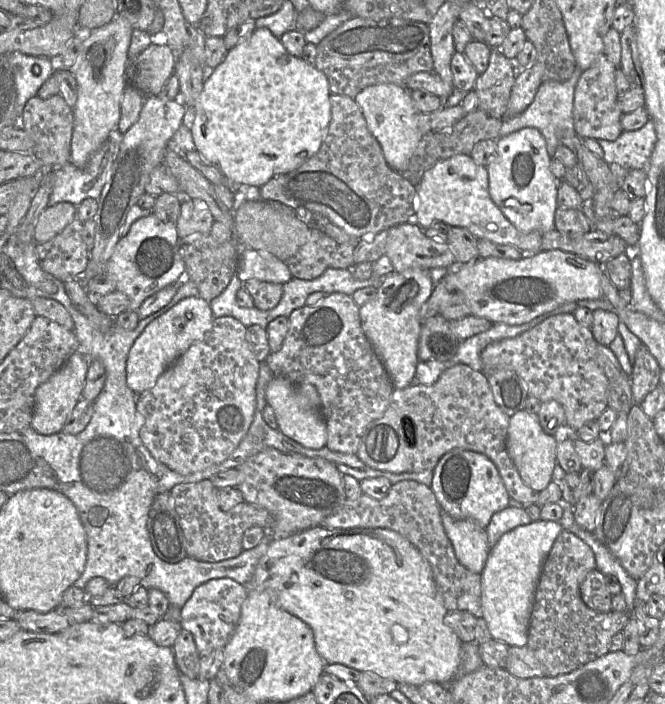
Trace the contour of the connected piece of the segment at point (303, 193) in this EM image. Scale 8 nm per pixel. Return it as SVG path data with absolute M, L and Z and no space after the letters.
M332 93L329 99L331 120L318 152L298 168L278 174L263 184L262 199L319 213L356 238L398 224L413 223L417 188L387 164L355 100Z

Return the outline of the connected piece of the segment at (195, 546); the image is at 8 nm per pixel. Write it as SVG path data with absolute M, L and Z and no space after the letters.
M210 479L177 484L170 490L183 530L187 557L203 562L234 558L244 550L242 540L247 529L259 526L269 530L274 525L270 512L257 504L244 501L230 511L223 511L219 506L218 490Z

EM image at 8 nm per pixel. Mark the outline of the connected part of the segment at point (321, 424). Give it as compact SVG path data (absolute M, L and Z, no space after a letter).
M273 376L266 389L266 400L274 410L279 429L284 435L309 449L326 447L327 427L314 386L296 386L285 378Z

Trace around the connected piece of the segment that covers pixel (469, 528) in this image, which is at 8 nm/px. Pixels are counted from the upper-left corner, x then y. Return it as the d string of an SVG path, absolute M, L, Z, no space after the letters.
M444 511L441 519L458 561L471 572L481 574L490 552L486 529L471 519L455 519Z

